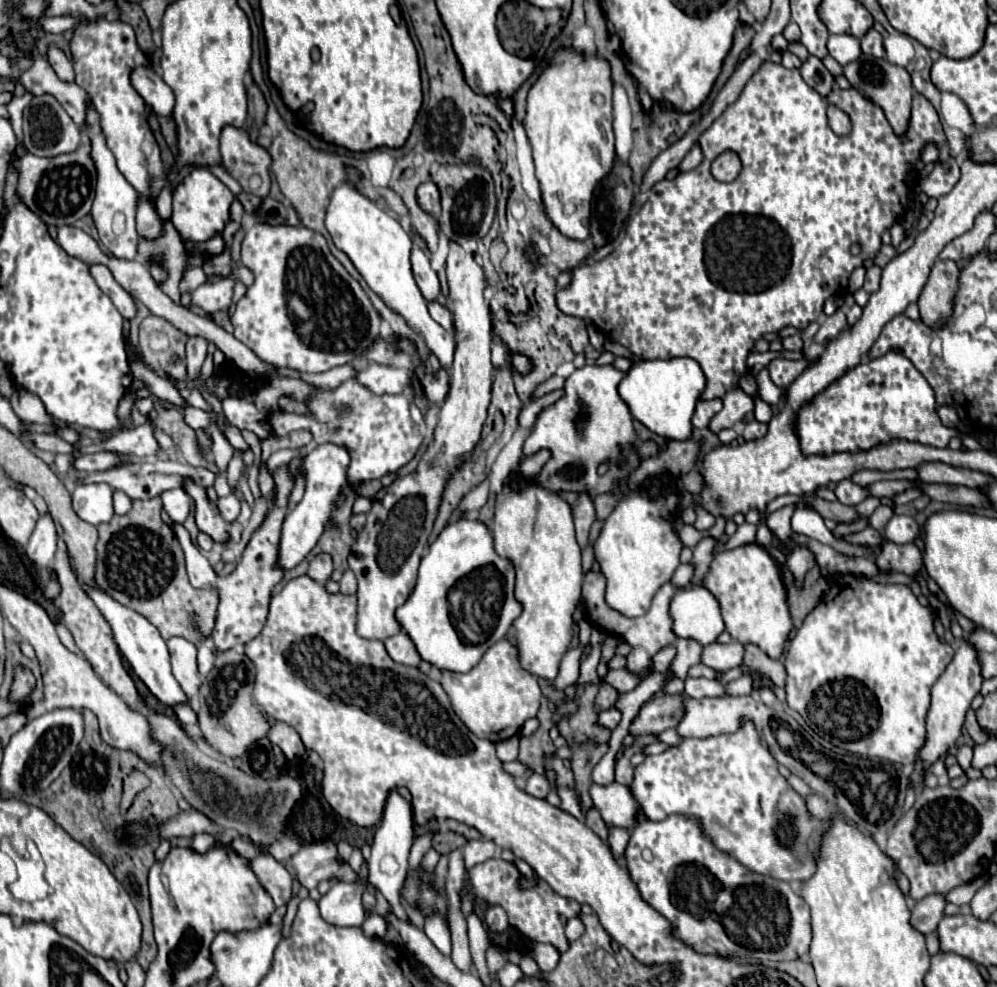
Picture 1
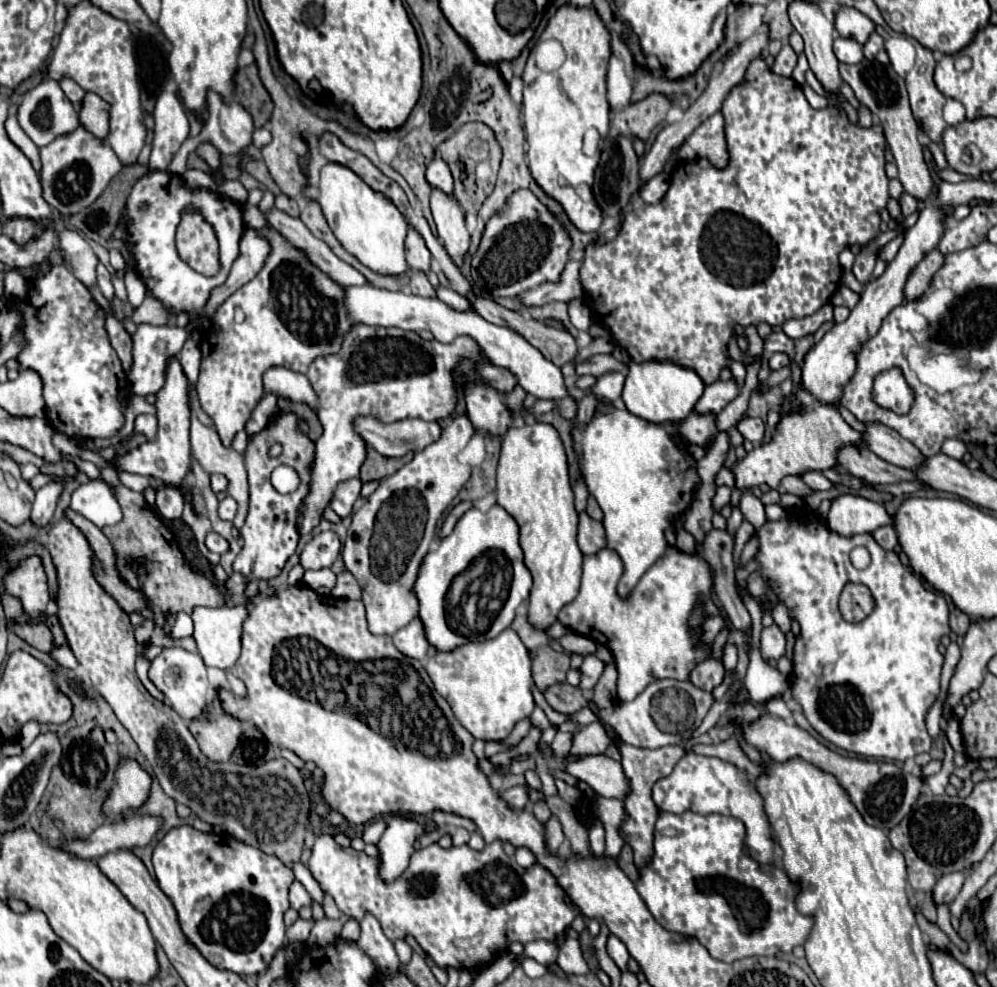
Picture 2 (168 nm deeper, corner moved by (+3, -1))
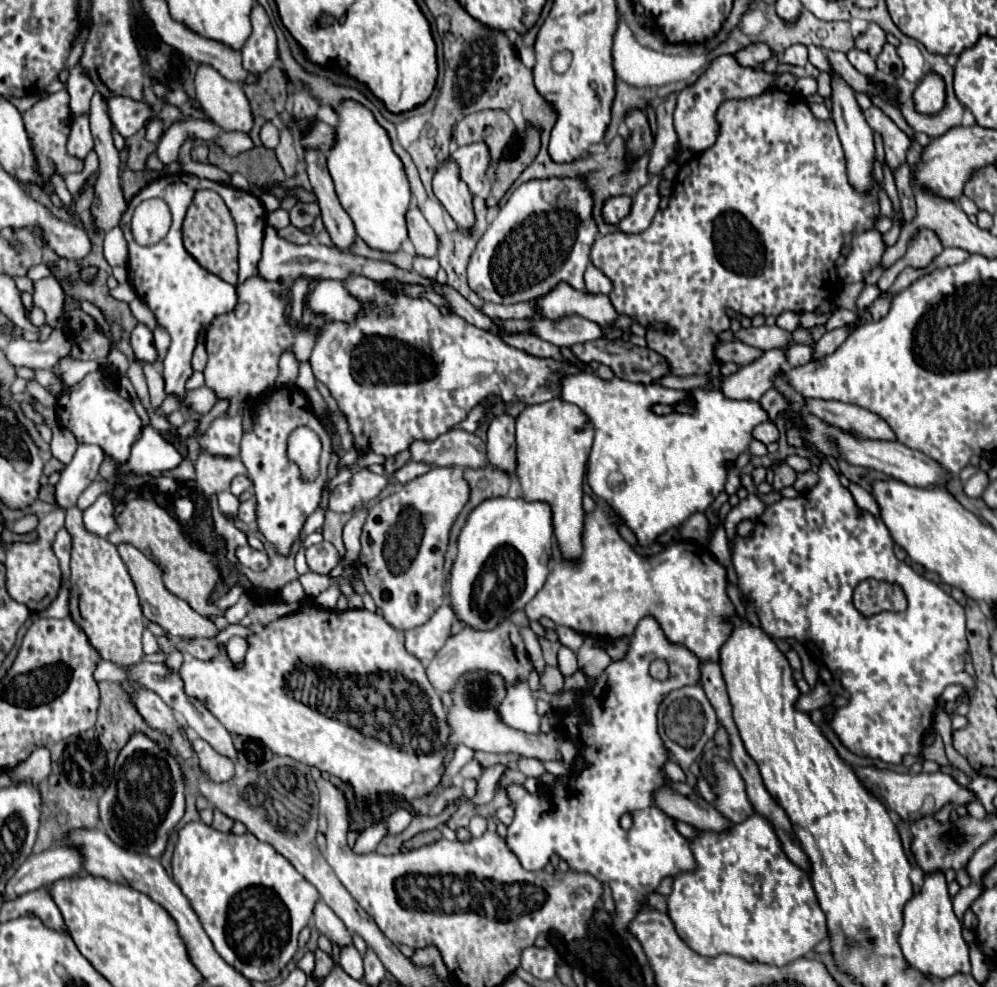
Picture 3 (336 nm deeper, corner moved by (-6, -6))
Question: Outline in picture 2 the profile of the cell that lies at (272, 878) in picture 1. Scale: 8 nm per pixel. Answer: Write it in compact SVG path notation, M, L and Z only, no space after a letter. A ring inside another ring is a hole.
M294 881L290 887L290 905L296 911L302 907L312 907L312 895L298 881Z

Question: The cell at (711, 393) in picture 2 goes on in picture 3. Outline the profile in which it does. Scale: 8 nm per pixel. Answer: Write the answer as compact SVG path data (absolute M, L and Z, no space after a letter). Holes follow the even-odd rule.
M769 350L763 352L761 360L755 360L753 364L747 364L739 368L737 374L723 376L720 372L720 364L713 364L711 373L719 380L719 388L725 398L729 400L751 400L757 402L763 392L767 392L773 384L775 372L785 368L785 350Z

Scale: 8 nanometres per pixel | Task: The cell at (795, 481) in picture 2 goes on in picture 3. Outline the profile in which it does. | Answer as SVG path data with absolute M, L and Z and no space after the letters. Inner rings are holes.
M781 464L777 470L775 470L775 480L773 480L773 488L775 490L783 490L787 486L793 486L797 480L797 472L789 466L789 464Z

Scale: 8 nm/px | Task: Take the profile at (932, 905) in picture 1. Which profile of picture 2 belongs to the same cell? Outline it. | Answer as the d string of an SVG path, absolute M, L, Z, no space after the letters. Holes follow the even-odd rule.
M968 867L968 871L954 871L952 875L942 875L940 881L934 887L934 901L936 903L950 903L960 893L966 877L970 875L974 867Z

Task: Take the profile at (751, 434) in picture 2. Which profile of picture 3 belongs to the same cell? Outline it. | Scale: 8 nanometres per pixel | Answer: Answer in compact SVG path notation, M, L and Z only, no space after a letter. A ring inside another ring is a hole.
M763 422L763 424L757 424L753 428L753 438L763 442L763 444L771 444L771 442L777 442L779 438L779 430L773 422Z

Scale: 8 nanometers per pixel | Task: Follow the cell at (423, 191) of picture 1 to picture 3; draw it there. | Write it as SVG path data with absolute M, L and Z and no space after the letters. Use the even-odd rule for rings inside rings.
M469 144L461 146L449 156L457 168L459 168L459 178L469 186L473 194L479 194L485 186L485 170L489 166L489 152L485 144Z

